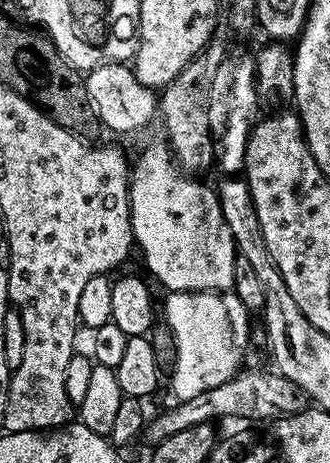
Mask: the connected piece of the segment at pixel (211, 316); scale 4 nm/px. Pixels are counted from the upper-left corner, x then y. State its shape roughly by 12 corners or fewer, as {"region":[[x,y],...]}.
{"region":[[174,291],[177,400],[241,370],[250,313],[236,295]]}

